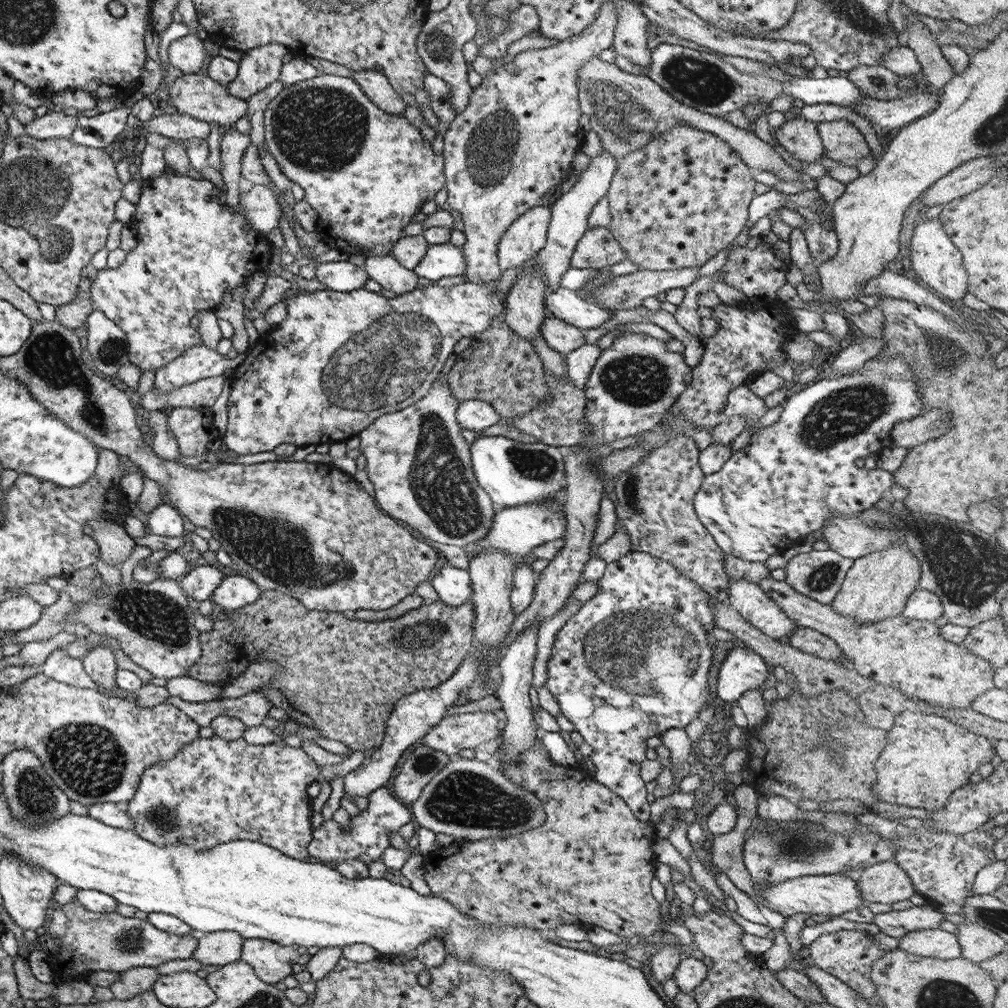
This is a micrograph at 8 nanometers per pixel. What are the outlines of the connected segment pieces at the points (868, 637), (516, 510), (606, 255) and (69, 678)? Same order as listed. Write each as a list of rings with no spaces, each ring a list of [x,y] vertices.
[[[768,576],[768,578],[762,578],[758,586],[800,627],[816,630],[832,639],[852,660],[852,667],[859,675],[870,677],[882,685],[896,687],[906,697],[922,699],[928,704],[934,703],[944,707],[970,707],[976,698],[995,686],[993,676],[996,669],[988,661],[966,649],[963,644],[959,645],[942,638],[939,634],[939,626],[932,621],[911,620],[900,615],[871,622],[871,624],[859,624],[853,618],[839,614],[831,606],[799,594],[786,581],[778,581]]]
[[[564,483],[562,485],[564,485],[562,492],[554,498],[550,498],[548,502],[520,504],[520,506],[497,509],[488,534],[480,541],[463,548],[464,552],[468,554],[468,558],[478,556],[482,550],[500,550],[500,552],[508,552],[518,559],[531,559],[532,548],[562,537],[564,526],[567,526],[564,509],[566,485]]]
[[[590,227],[584,231],[570,261],[570,268],[604,269],[608,265],[625,260],[620,249],[607,228]]]
[[[64,649],[56,650],[40,667],[43,674],[58,682],[98,690],[96,682],[85,672],[81,658],[71,658],[65,654]]]

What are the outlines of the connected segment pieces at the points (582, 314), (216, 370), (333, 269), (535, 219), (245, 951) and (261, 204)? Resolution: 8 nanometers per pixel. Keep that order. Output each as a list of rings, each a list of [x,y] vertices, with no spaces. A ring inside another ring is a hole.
[[[562,286],[545,296],[545,309],[550,309],[552,316],[583,330],[596,328],[615,315],[604,306],[584,302],[576,291]]]
[[[200,342],[184,349],[176,359],[156,370],[154,388],[159,392],[171,392],[180,386],[193,384],[198,380],[220,376],[228,368],[234,369],[242,362],[244,354],[235,359],[219,354],[216,349],[210,349]]]
[[[318,261],[316,264],[316,277],[320,282],[326,285],[326,288],[336,292],[350,292],[353,290],[364,289],[365,282],[368,282],[368,273],[364,267],[354,265],[349,261],[345,262],[326,262]]]
[[[536,205],[508,225],[497,245],[502,270],[518,267],[537,255],[546,243],[550,217],[548,206]]]
[[[245,939],[240,960],[250,964],[256,976],[268,984],[275,985],[293,973],[292,963],[283,962],[276,956],[278,943],[266,939]]]
[[[255,185],[250,192],[240,194],[239,206],[254,229],[266,234],[279,227],[282,209],[271,188]]]

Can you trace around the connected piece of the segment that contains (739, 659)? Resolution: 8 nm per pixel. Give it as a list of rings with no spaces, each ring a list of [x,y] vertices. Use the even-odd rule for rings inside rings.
[[[741,643],[728,652],[718,673],[718,696],[729,705],[744,692],[766,684],[769,665],[756,652]]]

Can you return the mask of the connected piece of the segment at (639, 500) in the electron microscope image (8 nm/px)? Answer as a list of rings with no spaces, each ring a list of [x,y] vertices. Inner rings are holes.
[[[676,435],[622,473],[614,487],[618,498],[615,530],[630,536],[632,551],[646,552],[669,562],[712,598],[727,602],[731,584],[724,567],[727,554],[700,522],[694,508],[696,493],[705,479],[698,464],[699,454],[694,439]]]

